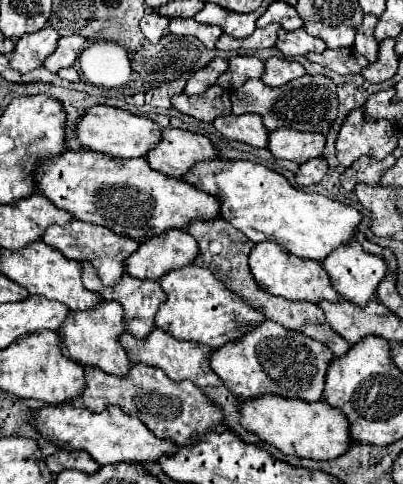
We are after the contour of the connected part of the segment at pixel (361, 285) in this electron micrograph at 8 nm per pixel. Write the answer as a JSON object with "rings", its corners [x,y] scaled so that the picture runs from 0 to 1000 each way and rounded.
{"rings":[[[876,496],[876,504],[866,504],[866,512],[836,512],[836,521],[826,521],[826,529],[816,529],[816,537],[801,537],[801,550],[821,574],[826,595],[846,607],[846,616],[856,616],[896,636],[906,636],[906,628],[916,628],[921,620],[935,616],[931,599],[940,591],[940,579],[960,562],[955,537],[945,529],[911,525],[886,496]]]}

